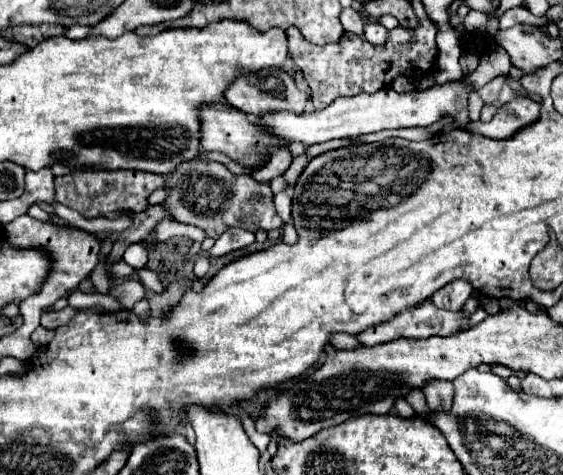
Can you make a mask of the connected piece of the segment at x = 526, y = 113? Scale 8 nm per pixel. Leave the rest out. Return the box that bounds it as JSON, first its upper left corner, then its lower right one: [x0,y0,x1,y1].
[465,94,539,138]

